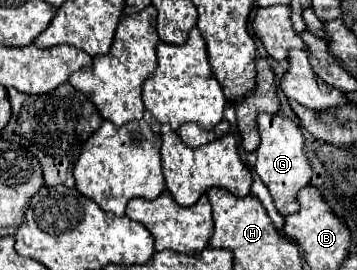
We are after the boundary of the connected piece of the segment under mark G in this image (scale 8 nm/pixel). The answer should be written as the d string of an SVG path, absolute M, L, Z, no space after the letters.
M261 113L261 117L257 117L257 127L259 127L259 133L261 133L261 145L257 149L255 173L267 185L277 211L283 217L287 217L287 215L291 215L299 209L297 193L313 177L313 171L311 171L307 155L305 155L305 139L303 139L303 133L301 133L299 125L293 119L281 115L281 113L277 113L277 115Z

